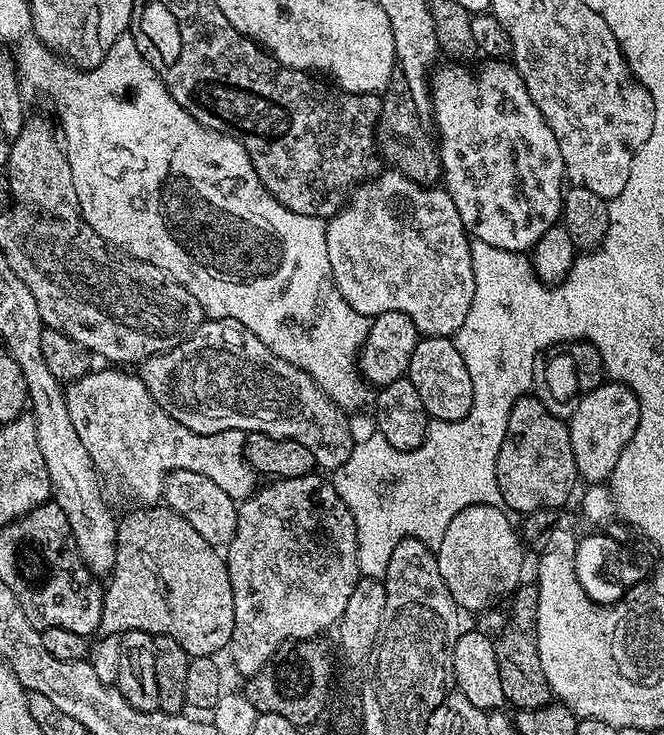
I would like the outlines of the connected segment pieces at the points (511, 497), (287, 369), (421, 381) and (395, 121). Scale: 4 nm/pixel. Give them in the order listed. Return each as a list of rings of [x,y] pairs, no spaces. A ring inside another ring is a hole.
[[[529,394],[514,402],[506,426],[506,438],[500,440],[496,481],[503,507],[512,512],[528,512],[524,514],[563,509],[563,504],[578,485],[570,430],[561,417],[550,414],[540,396]]]
[[[205,319],[186,342],[174,346],[169,352],[152,356],[139,365],[140,381],[150,390],[154,402],[170,414],[182,426],[198,434],[218,434],[222,430],[238,430],[245,434],[265,432],[267,436],[302,442],[314,454],[322,469],[335,470],[350,458],[354,435],[348,425],[349,417],[344,409],[334,404],[330,397],[316,385],[298,366],[290,366],[278,354],[274,354],[246,326],[237,320]]]
[[[424,336],[417,342],[410,357],[407,380],[414,382],[432,420],[461,420],[470,414],[474,402],[474,382],[470,382],[470,370],[458,354],[455,339],[447,336]]]
[[[393,78],[384,87],[380,96],[380,117],[376,123],[376,146],[383,163],[389,169],[401,172],[416,184],[436,186],[441,183],[444,171],[440,165],[440,150],[433,133],[424,129],[425,117],[418,114],[418,106],[414,106],[414,94],[410,94],[410,86],[403,78]]]

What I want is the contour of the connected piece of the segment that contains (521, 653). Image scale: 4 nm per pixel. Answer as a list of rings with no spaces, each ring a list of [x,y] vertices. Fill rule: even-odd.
[[[524,582],[513,592],[510,596],[510,603],[512,605],[506,608],[506,619],[504,621],[504,627],[500,629],[498,635],[495,637],[495,646],[497,652],[497,662],[498,662],[498,678],[502,682],[502,692],[505,694],[506,701],[509,705],[513,704],[513,709],[536,709],[546,707],[550,701],[553,699],[552,691],[550,686],[546,682],[546,674],[542,674],[542,658],[538,658],[538,590],[536,589],[535,583]]]

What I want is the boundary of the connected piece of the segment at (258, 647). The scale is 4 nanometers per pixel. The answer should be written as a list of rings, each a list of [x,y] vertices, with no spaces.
[[[316,472],[298,478],[278,478],[269,481],[268,485],[261,485],[247,500],[241,501],[237,507],[234,538],[227,545],[224,557],[227,562],[231,593],[234,595],[234,630],[231,634],[228,655],[230,654],[235,668],[244,675],[244,678],[250,678],[267,667],[271,663],[273,654],[281,645],[293,640],[315,639],[322,634],[320,632],[339,623],[342,614],[345,613],[347,603],[350,602],[350,595],[361,578],[358,566],[357,526],[354,524],[354,516],[342,498],[338,497],[338,492],[331,481],[326,478],[324,480]]]

